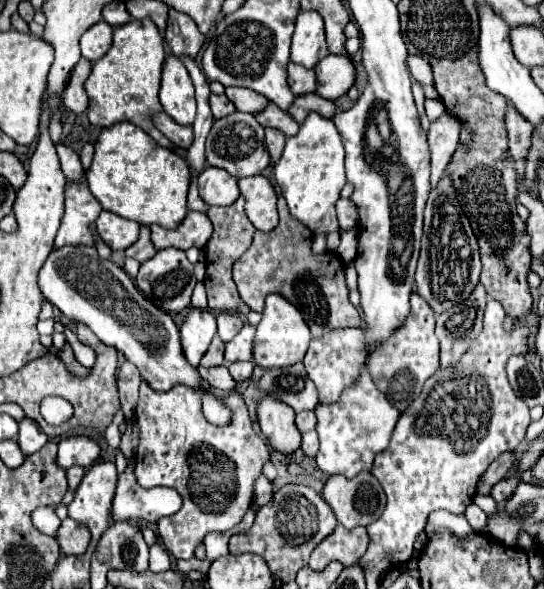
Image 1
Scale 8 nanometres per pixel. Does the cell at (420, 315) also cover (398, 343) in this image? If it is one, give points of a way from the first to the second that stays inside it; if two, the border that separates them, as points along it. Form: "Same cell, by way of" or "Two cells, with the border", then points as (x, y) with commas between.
Same cell, by way of (410, 332)

